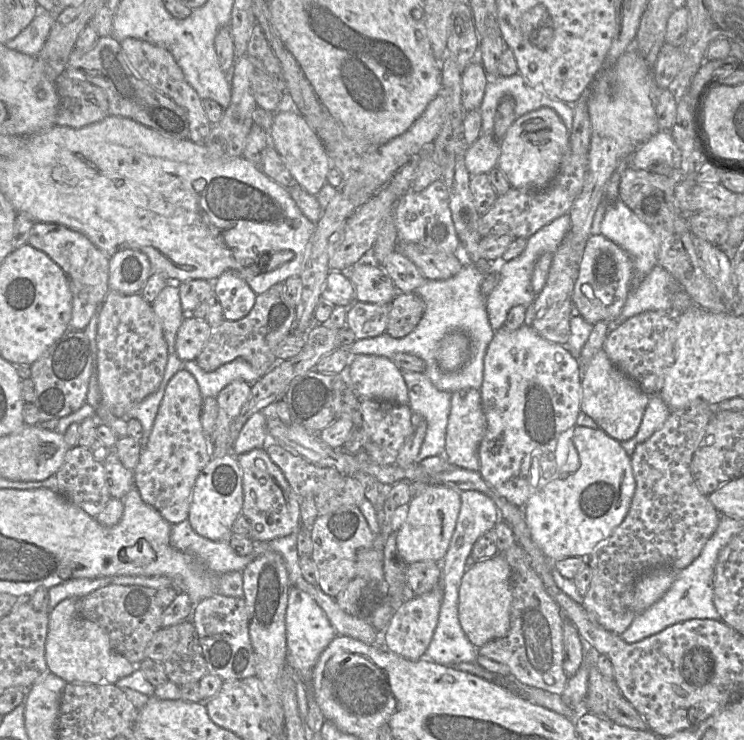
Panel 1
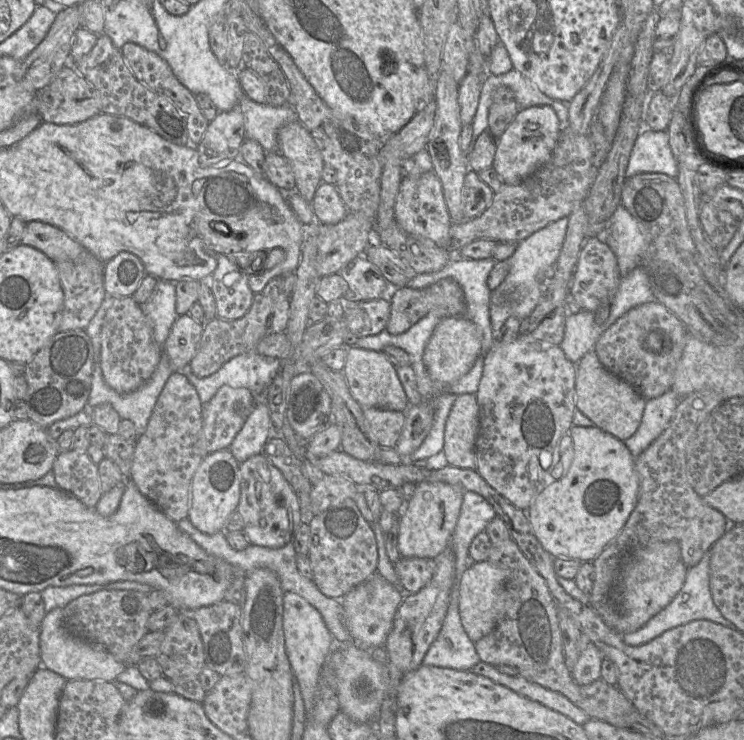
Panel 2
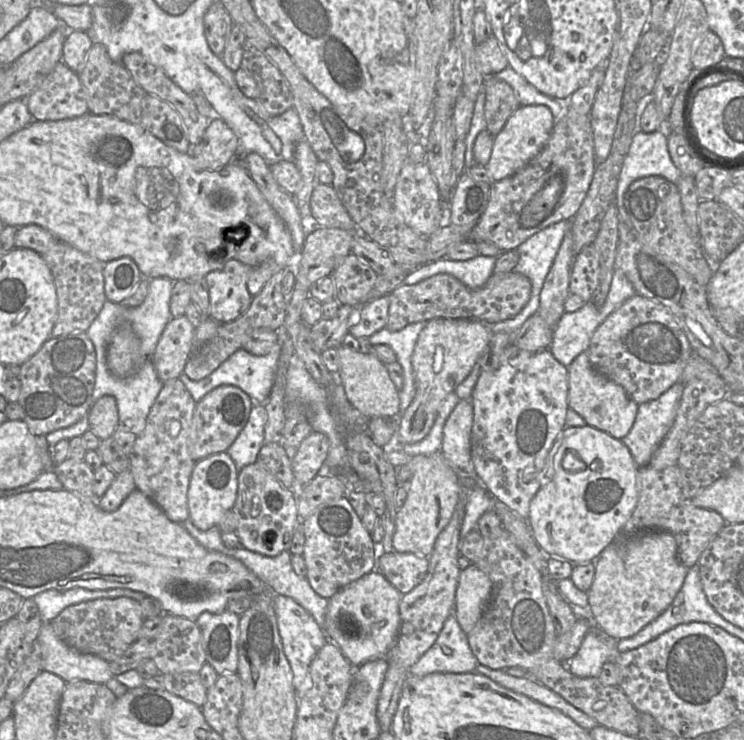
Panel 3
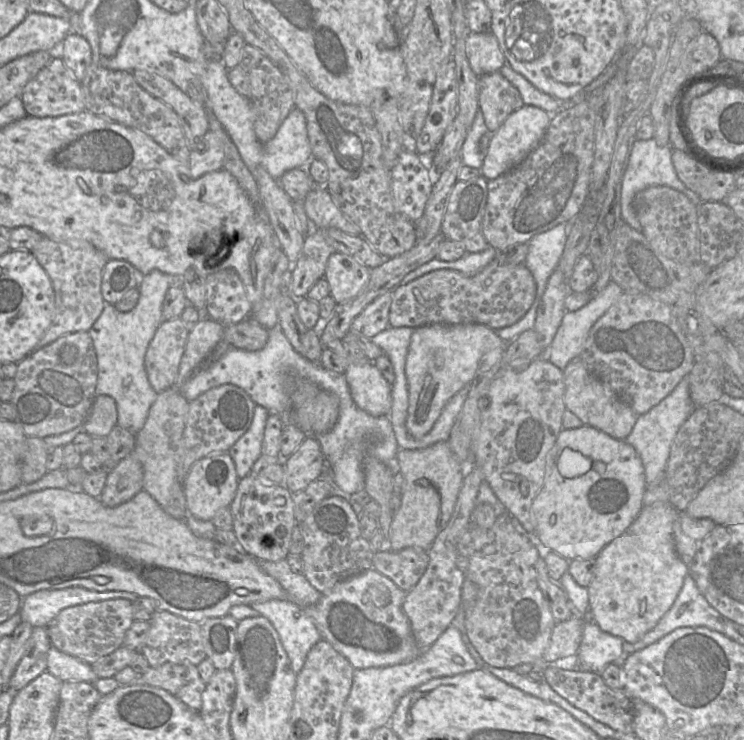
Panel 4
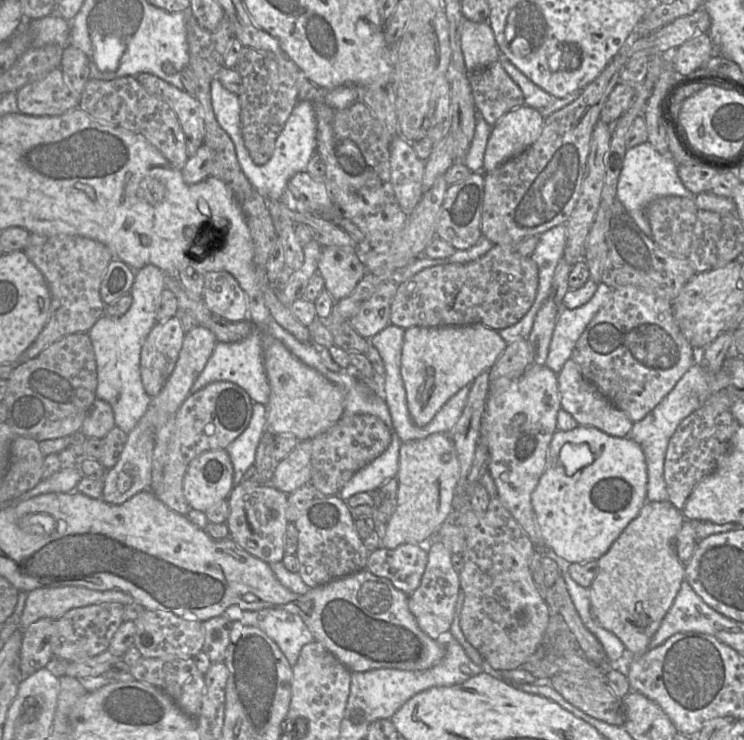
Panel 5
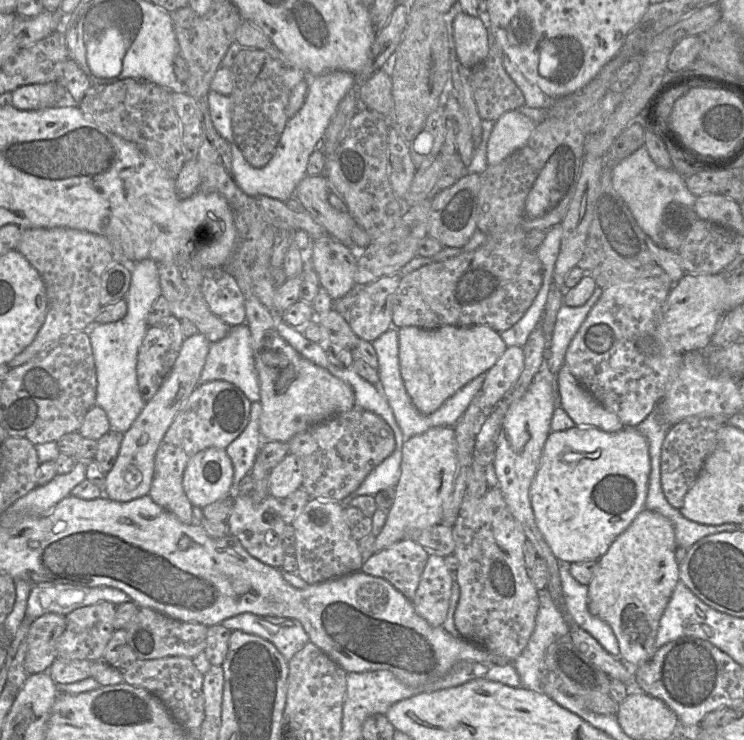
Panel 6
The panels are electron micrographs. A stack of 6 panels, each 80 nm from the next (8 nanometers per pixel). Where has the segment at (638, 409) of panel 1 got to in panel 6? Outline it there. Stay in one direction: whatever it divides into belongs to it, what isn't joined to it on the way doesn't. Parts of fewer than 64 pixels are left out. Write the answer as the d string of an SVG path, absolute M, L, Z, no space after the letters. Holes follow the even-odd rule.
M567 365L557 374L558 405L579 427L597 427L605 432L617 432L624 425L612 411L596 400L575 378Z

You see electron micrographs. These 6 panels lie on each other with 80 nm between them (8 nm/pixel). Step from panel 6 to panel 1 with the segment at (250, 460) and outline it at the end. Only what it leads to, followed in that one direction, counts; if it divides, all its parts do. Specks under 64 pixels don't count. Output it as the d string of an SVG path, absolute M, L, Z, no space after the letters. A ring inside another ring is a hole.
M262 411L254 413L242 427L232 446L232 454L239 456L268 445L267 418Z

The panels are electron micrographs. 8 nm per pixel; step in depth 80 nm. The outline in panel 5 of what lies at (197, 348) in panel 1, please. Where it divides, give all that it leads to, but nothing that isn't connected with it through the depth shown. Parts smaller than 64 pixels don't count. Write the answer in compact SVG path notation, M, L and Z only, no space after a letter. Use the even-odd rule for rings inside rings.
M179 316L158 322L143 343L140 355L141 379L146 393L157 396L177 363L186 332Z

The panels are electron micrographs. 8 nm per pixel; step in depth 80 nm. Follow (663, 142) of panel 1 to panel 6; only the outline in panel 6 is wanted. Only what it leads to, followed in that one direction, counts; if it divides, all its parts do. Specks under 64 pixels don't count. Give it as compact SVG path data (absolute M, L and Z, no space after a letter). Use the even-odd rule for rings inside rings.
M645 145L614 165L612 183L616 192L630 208L638 225L658 245L662 245L662 228L669 223L668 206L677 203L694 207L697 200L687 188L685 178L674 168L663 169L656 165Z

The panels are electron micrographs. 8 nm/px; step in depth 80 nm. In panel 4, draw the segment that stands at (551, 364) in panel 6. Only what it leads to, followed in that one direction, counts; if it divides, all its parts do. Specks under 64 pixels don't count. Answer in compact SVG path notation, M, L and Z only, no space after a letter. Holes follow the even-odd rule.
M610 280L607 286L582 308L565 311L551 344L543 351L543 356L563 371L573 358L580 355L596 321L623 292L618 284Z

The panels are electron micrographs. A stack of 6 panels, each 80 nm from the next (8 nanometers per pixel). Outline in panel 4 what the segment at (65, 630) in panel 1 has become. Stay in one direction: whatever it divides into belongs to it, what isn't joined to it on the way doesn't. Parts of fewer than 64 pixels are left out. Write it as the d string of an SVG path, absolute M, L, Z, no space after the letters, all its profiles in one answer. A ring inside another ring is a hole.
M53 645L48 651L47 671L63 682L84 681L93 683L98 679L91 664L61 652Z

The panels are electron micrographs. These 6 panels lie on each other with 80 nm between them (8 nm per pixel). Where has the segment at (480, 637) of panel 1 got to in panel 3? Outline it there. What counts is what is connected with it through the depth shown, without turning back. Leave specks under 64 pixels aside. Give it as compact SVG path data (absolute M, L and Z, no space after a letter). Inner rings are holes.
M475 564L461 570L455 594L455 617L468 634L483 614L491 594L489 577Z

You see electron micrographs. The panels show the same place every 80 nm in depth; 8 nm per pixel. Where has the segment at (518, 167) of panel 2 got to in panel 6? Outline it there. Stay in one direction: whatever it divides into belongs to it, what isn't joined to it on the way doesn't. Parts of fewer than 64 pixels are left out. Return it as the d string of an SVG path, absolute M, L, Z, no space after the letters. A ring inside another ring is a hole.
M518 109L499 117L487 143L487 163L496 165L526 144L536 123Z

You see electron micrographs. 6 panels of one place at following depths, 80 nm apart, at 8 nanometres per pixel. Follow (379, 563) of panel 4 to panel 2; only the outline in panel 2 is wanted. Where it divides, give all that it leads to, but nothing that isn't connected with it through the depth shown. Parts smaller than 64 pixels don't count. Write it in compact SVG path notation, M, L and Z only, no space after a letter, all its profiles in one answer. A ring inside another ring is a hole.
M400 558L394 565L400 589L404 593L415 593L431 580L434 571L433 559Z

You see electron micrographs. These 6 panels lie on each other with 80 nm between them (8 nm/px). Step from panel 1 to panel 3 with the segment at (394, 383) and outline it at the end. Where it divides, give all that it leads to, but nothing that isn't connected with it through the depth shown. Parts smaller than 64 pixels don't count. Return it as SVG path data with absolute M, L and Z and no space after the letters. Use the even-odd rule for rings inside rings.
M343 345L336 350L340 359L337 377L351 405L366 418L398 418L400 416L399 391L390 379L385 364L367 350L353 351Z

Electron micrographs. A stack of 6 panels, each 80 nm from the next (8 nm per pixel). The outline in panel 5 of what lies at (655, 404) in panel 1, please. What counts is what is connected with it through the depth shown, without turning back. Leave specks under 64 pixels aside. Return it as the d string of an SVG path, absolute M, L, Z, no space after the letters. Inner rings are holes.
M696 362L677 382L673 390L643 419L634 422L629 437L643 450L647 466L647 501L666 501L668 493L664 479L664 461L668 442L680 422L705 404L709 397L710 373Z

